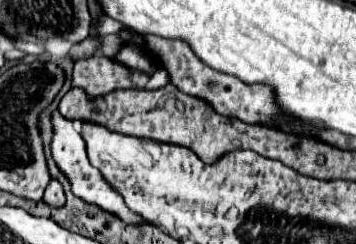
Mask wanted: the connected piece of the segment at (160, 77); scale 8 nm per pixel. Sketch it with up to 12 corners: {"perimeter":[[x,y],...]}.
{"perimeter":[[156,67],[146,89],[160,89],[170,83],[168,71]]}

